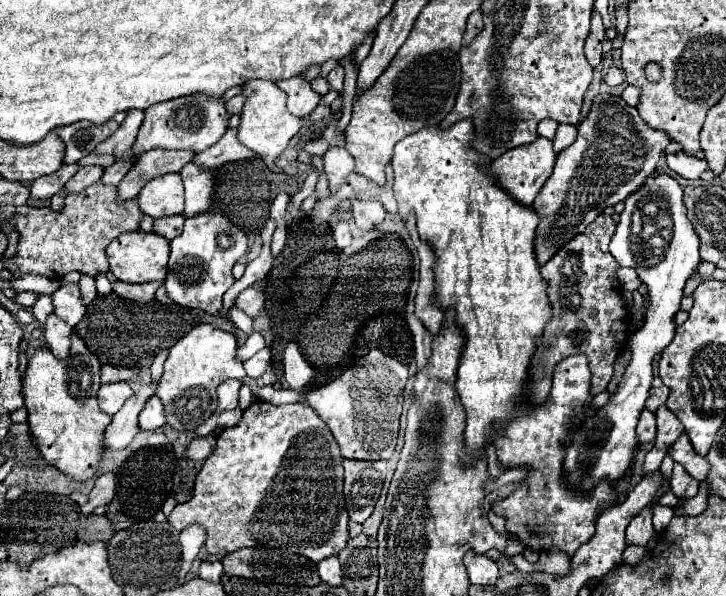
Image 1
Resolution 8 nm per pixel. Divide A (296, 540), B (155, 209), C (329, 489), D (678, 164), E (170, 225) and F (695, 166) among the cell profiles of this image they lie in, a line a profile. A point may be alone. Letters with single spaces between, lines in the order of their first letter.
A C
B
D F
E

